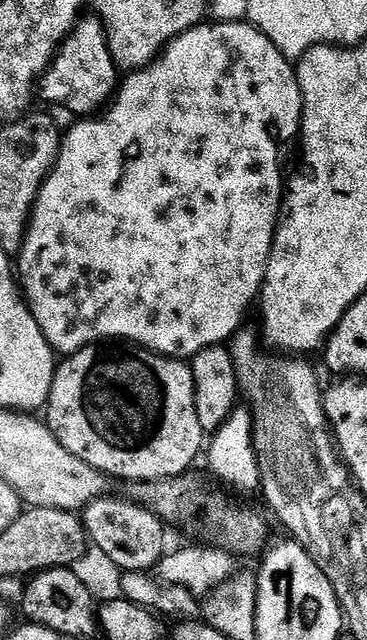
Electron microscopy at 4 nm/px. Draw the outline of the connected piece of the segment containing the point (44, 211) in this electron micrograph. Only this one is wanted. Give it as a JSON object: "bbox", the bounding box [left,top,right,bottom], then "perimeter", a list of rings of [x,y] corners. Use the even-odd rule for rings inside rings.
{"bbox":[18,20,304,360],"perimeter":[[[212,20],[207,24],[197,24],[189,26],[187,30],[177,33],[176,37],[171,39],[165,45],[164,49],[147,63],[143,68],[136,68],[128,79],[119,83],[115,91],[116,99],[112,102],[112,107],[105,114],[100,114],[97,118],[84,118],[81,122],[73,124],[63,135],[60,143],[60,152],[55,155],[52,168],[48,172],[44,185],[41,186],[39,194],[36,196],[36,205],[32,207],[32,216],[28,223],[28,233],[24,235],[24,244],[18,251],[18,282],[22,287],[22,293],[27,301],[28,309],[31,310],[34,320],[42,328],[52,349],[57,355],[67,356],[79,350],[82,346],[91,346],[99,343],[101,340],[123,340],[128,344],[144,346],[147,350],[155,350],[158,354],[164,354],[167,358],[179,358],[181,360],[191,360],[191,358],[200,352],[202,348],[218,346],[227,343],[235,335],[236,331],[245,325],[244,317],[248,314],[248,309],[253,309],[254,303],[259,299],[260,289],[264,287],[264,277],[268,261],[272,255],[272,241],[276,235],[276,227],[282,217],[282,199],[286,194],[286,178],[280,175],[280,142],[287,138],[295,139],[300,133],[300,117],[304,111],[304,97],[300,91],[300,85],[296,79],[296,72],[293,63],[284,57],[273,42],[266,37],[261,30],[244,20],[235,22],[226,22],[223,20]]]}

